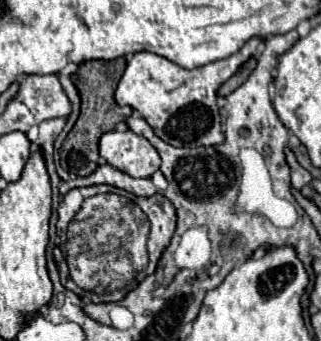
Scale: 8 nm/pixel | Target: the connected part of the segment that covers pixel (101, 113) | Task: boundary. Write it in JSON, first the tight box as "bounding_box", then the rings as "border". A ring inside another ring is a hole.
{"bounding_box":[61,59,131,175],"border":[[[113,59],[113,61],[85,61],[79,65],[79,69],[71,75],[73,85],[77,87],[81,95],[81,115],[75,123],[75,127],[69,131],[67,139],[61,145],[61,167],[69,171],[71,175],[91,175],[97,169],[99,159],[99,137],[111,129],[119,121],[125,121],[131,115],[129,107],[119,107],[115,103],[115,89],[121,79],[121,73],[125,69],[125,59]]]}

